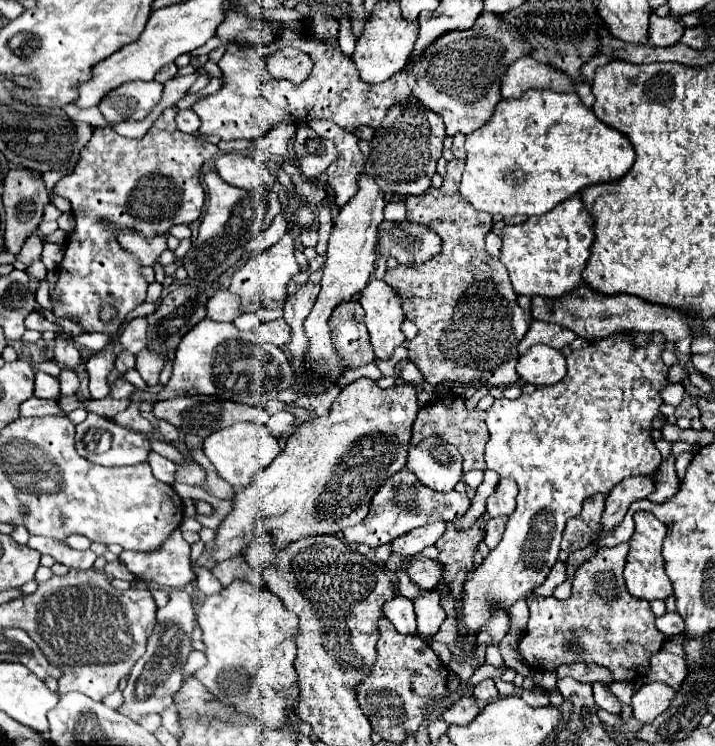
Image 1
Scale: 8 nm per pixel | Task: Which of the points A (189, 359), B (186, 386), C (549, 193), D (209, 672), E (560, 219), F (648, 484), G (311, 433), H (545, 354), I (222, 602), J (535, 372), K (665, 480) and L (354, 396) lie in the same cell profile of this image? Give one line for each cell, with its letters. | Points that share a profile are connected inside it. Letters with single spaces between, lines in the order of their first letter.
A B
C
D I
E
F
G L
H J
K

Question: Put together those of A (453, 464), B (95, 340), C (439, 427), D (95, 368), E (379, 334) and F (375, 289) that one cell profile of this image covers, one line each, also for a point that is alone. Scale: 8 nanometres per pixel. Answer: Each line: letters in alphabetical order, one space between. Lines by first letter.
A
B
C
D
E F

